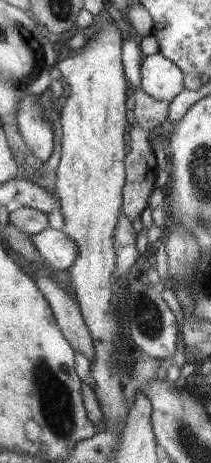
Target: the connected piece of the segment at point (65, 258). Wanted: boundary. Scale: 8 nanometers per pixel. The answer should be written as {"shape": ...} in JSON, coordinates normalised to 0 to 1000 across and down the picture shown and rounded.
{"shape":[[[237,490],[142,512],[175,549],[194,549],[194,562],[242,583],[318,585],[374,553],[355,523],[289,497]]]}

